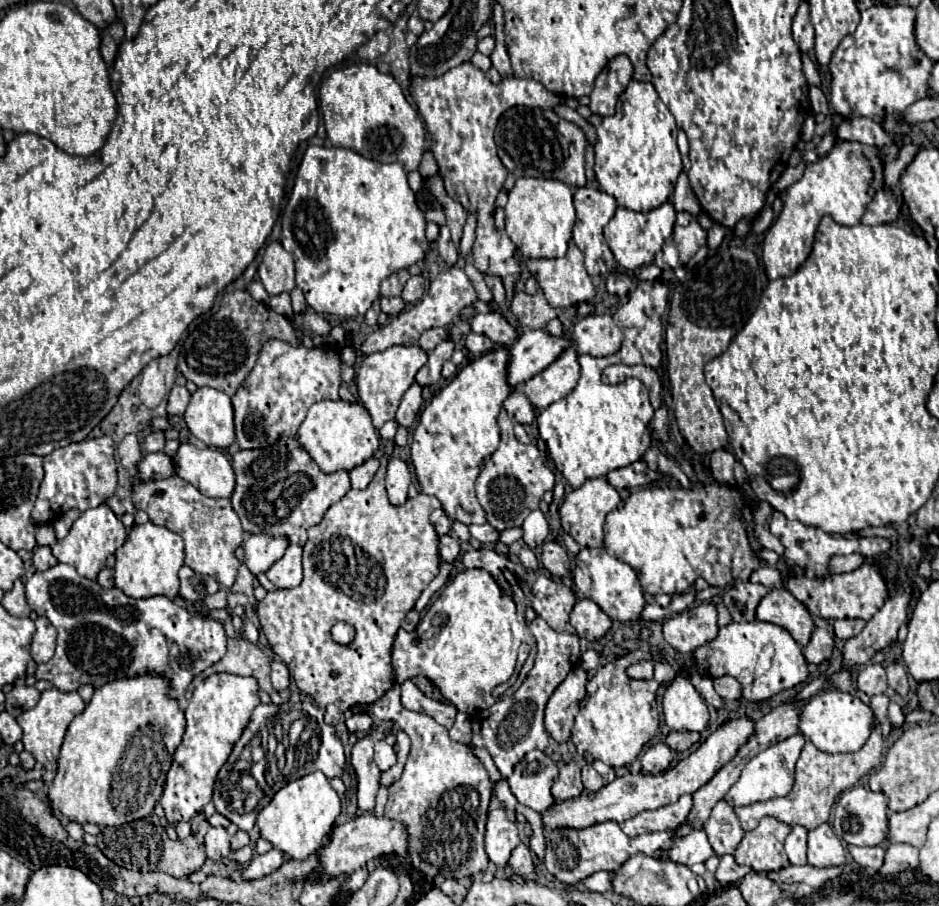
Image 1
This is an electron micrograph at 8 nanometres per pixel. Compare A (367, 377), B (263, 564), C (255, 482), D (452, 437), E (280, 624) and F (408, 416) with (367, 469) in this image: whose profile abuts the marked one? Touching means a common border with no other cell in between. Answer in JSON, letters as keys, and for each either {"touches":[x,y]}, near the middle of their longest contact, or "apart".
{"A":"apart","B":"apart","C":{"touches":[349,478]},"D":"apart","E":{"touches":[371,478]},"F":"apart"}

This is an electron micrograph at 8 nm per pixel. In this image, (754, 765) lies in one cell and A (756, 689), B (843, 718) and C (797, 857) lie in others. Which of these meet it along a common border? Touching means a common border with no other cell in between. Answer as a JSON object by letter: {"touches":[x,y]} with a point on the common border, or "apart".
{"A":"apart","B":{"touches":[803,735]},"C":"apart"}

